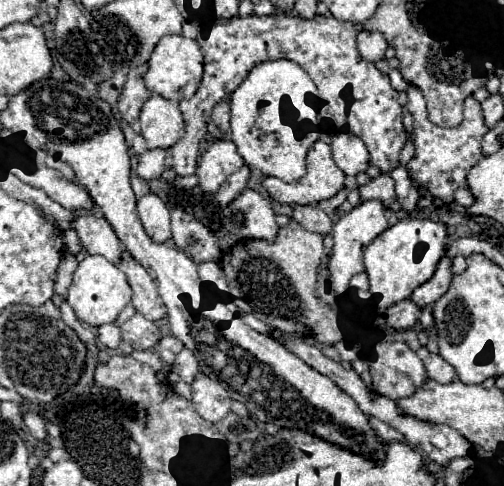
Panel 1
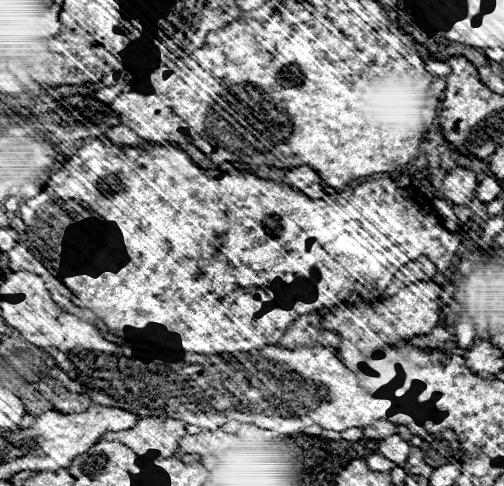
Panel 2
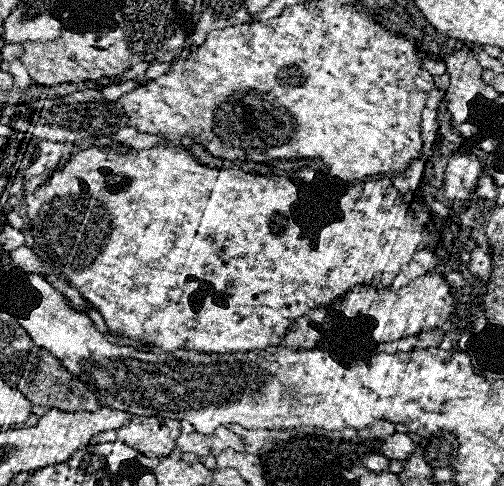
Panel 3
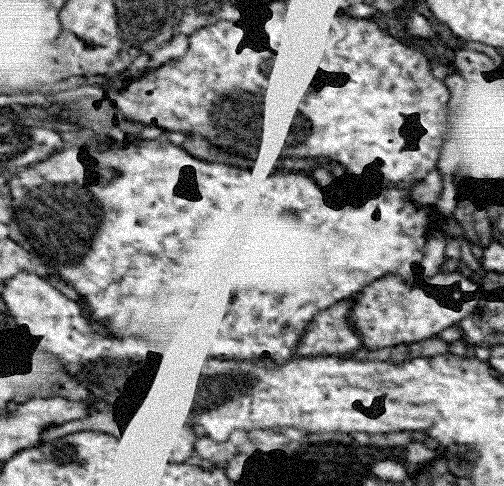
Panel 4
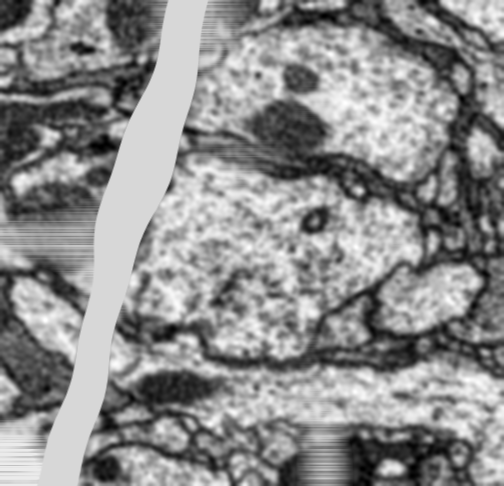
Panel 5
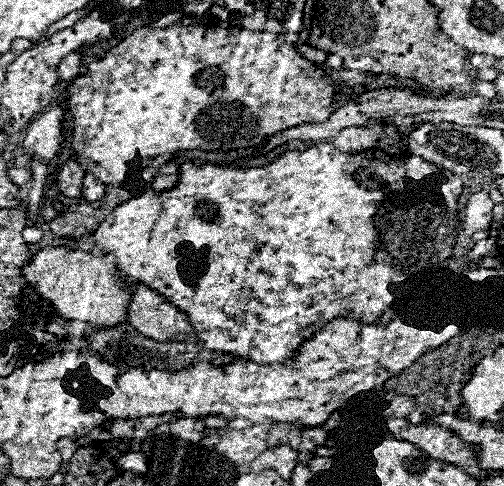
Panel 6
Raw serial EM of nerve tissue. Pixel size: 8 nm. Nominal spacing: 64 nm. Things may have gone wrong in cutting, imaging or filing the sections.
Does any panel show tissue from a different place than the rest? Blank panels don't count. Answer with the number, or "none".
1

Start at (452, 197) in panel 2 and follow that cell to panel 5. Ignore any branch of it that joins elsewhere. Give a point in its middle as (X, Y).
(484, 157)

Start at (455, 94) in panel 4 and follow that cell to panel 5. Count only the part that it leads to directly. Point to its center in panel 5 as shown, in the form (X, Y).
(462, 77)

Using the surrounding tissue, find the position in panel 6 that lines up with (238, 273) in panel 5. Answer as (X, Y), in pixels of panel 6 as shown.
(280, 270)

